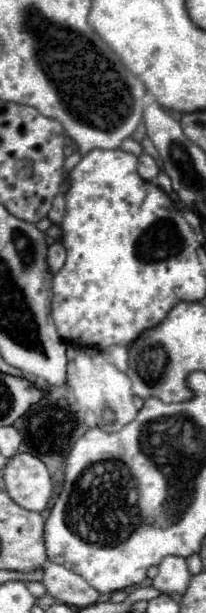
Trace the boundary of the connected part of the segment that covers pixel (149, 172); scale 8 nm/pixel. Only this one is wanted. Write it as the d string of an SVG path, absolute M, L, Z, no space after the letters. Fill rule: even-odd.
M142 153L140 157L138 157L138 173L140 173L140 177L142 179L146 179L146 181L152 181L156 175L158 175L158 165L156 165L156 161L150 157L150 155L146 155L146 153Z

